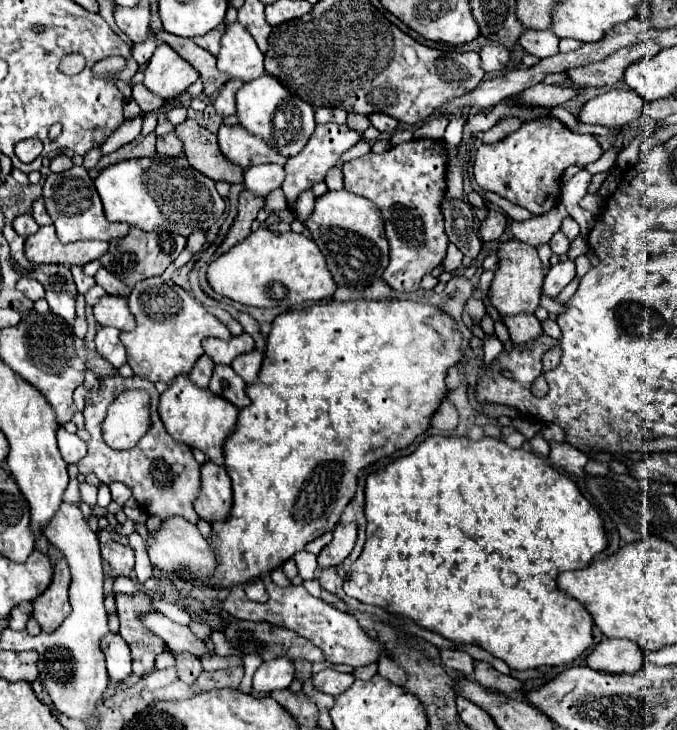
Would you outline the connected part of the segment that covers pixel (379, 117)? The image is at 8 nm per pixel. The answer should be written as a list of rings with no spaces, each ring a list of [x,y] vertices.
[[[373,114],[369,120],[371,126],[375,126],[379,132],[393,132],[399,126],[399,122],[387,114]]]

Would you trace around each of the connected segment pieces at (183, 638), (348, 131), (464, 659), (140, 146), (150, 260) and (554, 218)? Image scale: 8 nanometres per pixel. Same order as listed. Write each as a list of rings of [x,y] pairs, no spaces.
[[[149,612],[143,618],[143,624],[155,632],[167,646],[171,652],[189,652],[195,658],[205,658],[211,656],[207,644],[203,640],[199,640],[189,626],[181,626],[171,622],[167,616],[163,616],[161,612]]]
[[[319,124],[311,136],[311,140],[305,144],[303,152],[299,152],[295,158],[287,160],[285,164],[285,182],[283,182],[283,194],[285,194],[285,200],[287,200],[287,206],[291,208],[299,194],[305,192],[305,190],[311,190],[315,184],[323,182],[325,180],[325,174],[337,166],[337,162],[341,160],[341,154],[345,150],[349,150],[351,146],[355,146],[359,140],[363,140],[363,136],[359,132],[355,132],[353,128],[349,128],[347,124],[339,126],[339,124]]]
[[[443,650],[441,652],[441,662],[447,668],[453,668],[465,676],[473,676],[473,658],[467,652],[461,650]]]
[[[149,134],[149,136],[145,136],[145,138],[137,138],[137,140],[121,146],[119,150],[103,156],[103,162],[99,162],[95,168],[88,171],[89,176],[91,176],[91,178],[97,178],[99,172],[101,172],[103,168],[107,168],[107,166],[113,166],[113,164],[117,164],[117,162],[123,162],[123,160],[127,160],[127,158],[131,160],[131,158],[145,158],[145,156],[149,156],[149,158],[155,156],[155,134]]]
[[[131,228],[129,234],[125,238],[119,240],[111,240],[109,242],[109,252],[105,256],[101,256],[101,264],[113,272],[121,282],[125,282],[127,286],[135,286],[137,282],[151,278],[151,276],[159,276],[165,272],[165,268],[181,254],[181,250],[187,244],[187,238],[169,230],[163,232],[143,232],[139,228]]]
[[[557,202],[551,208],[551,212],[547,212],[547,214],[535,216],[525,222],[513,222],[511,234],[513,234],[513,238],[537,248],[539,244],[545,244],[551,240],[551,236],[561,228],[561,222],[565,218],[569,218],[569,212],[563,202]]]

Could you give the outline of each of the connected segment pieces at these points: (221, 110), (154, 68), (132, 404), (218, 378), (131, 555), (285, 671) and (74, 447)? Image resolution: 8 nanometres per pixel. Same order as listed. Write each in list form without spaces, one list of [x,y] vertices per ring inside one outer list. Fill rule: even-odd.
[[[229,80],[213,98],[213,108],[217,114],[221,116],[229,116],[229,114],[235,114],[235,94],[237,90],[241,88],[243,82],[239,80]]]
[[[159,42],[155,54],[145,68],[143,84],[165,102],[177,100],[199,78],[195,68],[185,62],[175,50]]]
[[[123,392],[111,404],[103,421],[103,439],[115,450],[133,448],[149,428],[149,394]]]
[[[215,366],[213,378],[209,382],[209,390],[235,404],[239,410],[251,404],[245,394],[245,382],[235,374],[231,366]]]
[[[109,530],[99,532],[101,542],[101,556],[107,560],[111,568],[111,576],[117,578],[131,578],[133,564],[135,564],[135,550],[131,546],[123,546],[119,542],[113,542],[109,536]]]
[[[277,658],[277,660],[263,662],[257,668],[253,676],[253,688],[257,692],[269,694],[275,690],[289,688],[291,680],[293,680],[293,662],[287,658]]]
[[[65,428],[57,430],[57,442],[67,464],[77,464],[87,454],[87,444],[77,434],[69,434]]]

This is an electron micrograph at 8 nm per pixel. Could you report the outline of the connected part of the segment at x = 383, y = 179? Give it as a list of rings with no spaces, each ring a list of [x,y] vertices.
[[[411,140],[375,154],[343,164],[345,190],[363,196],[383,212],[385,234],[389,240],[389,266],[383,280],[397,292],[415,292],[425,274],[431,274],[447,252],[447,234],[443,230],[443,216],[439,202],[445,190],[447,156],[435,140]]]

